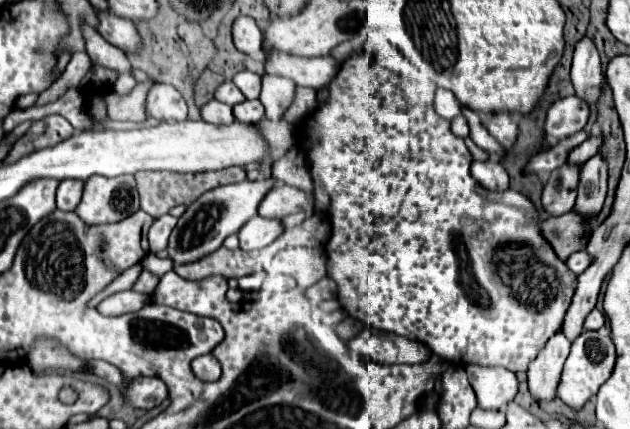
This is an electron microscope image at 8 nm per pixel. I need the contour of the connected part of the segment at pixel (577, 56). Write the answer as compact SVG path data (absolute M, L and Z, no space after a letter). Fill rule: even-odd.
M582 38L576 44L570 78L574 84L576 96L580 96L584 102L588 102L588 96L586 96L588 88L602 90L606 86L606 76L602 72L600 56L598 56L598 50L590 38Z

